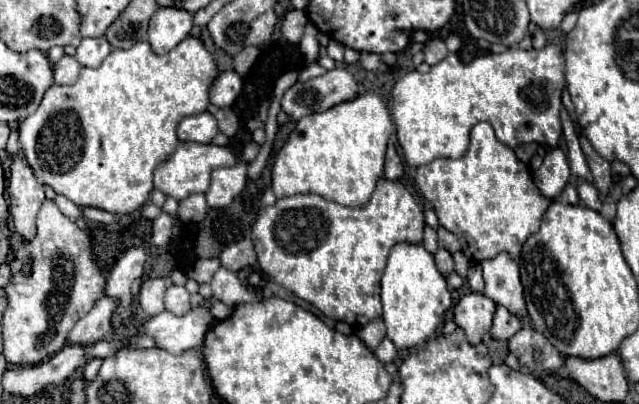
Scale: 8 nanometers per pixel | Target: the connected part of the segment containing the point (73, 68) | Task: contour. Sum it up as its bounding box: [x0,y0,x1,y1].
[53,56,79,84]

